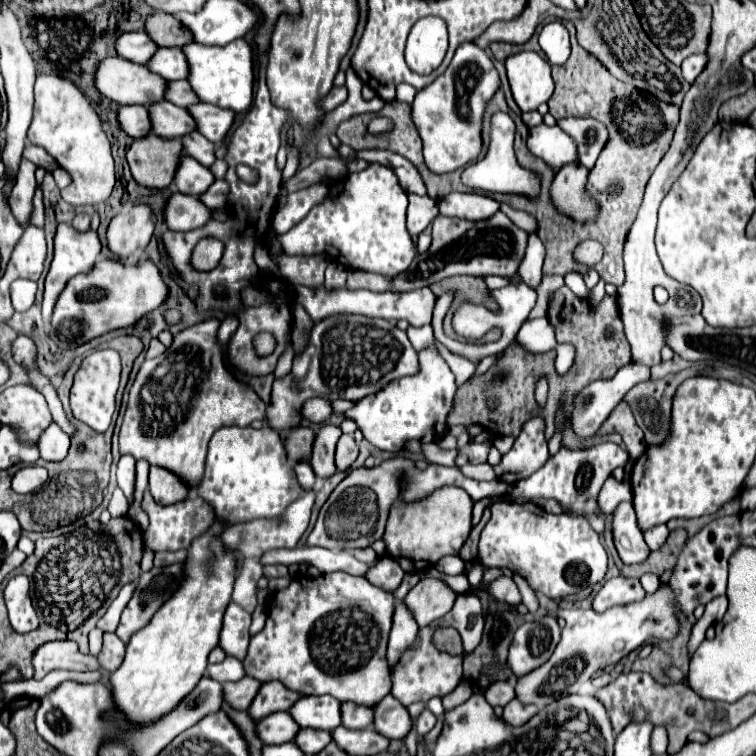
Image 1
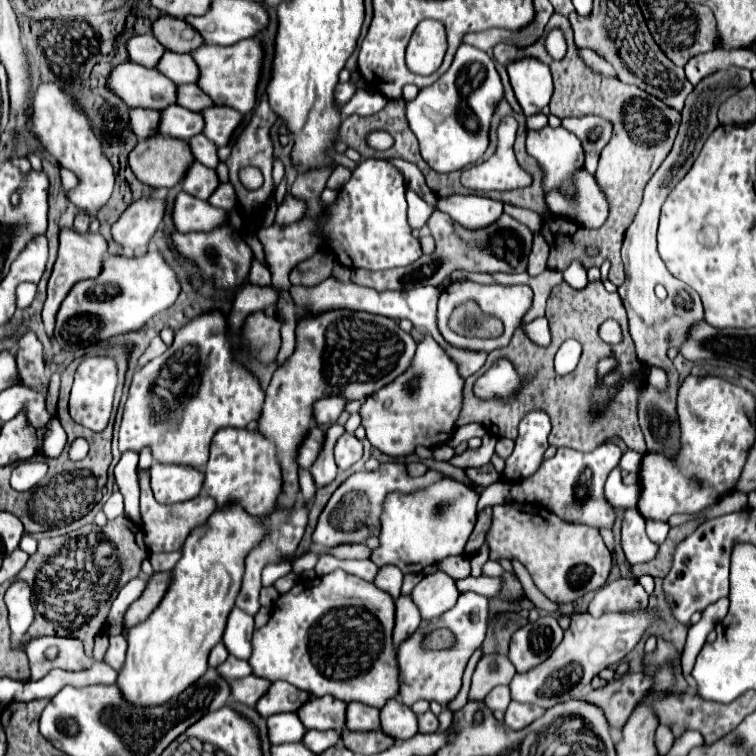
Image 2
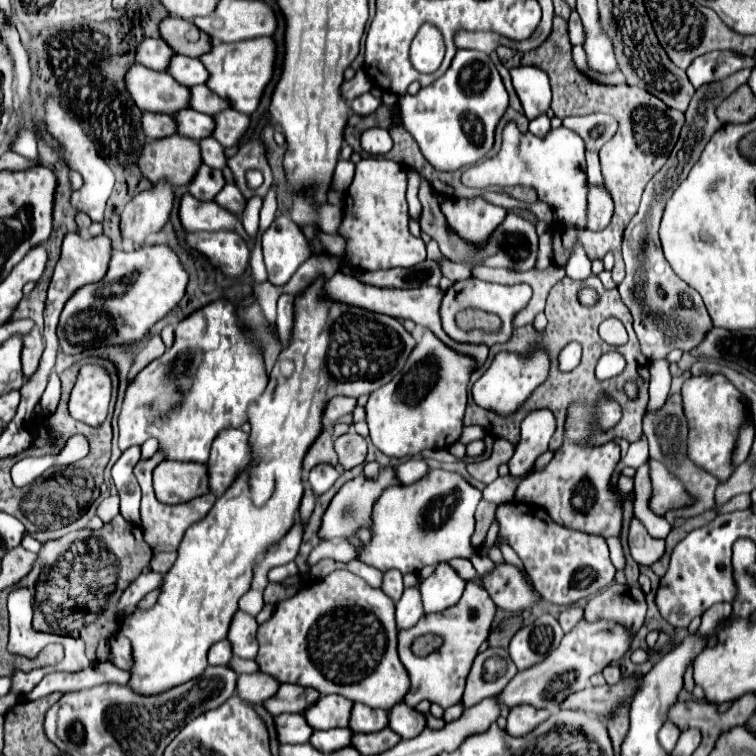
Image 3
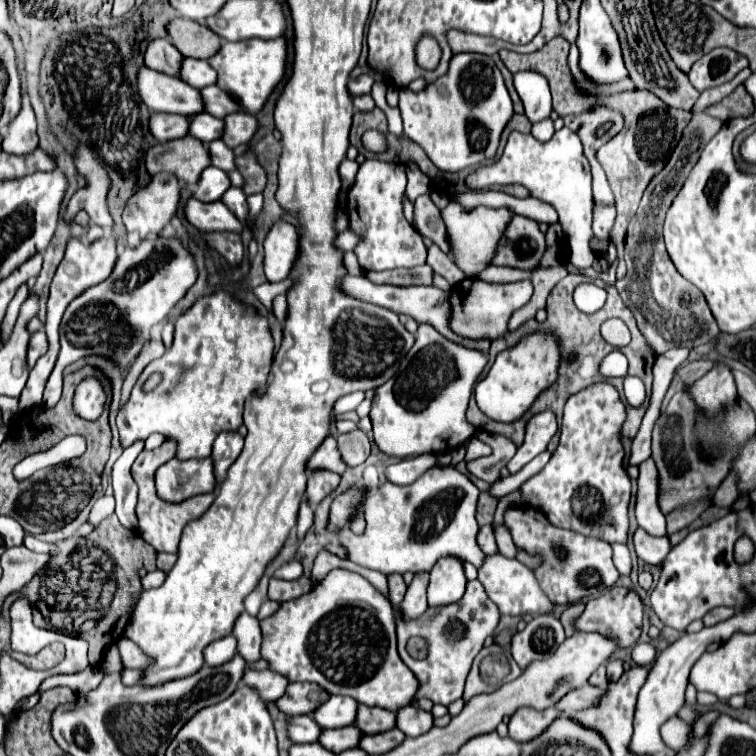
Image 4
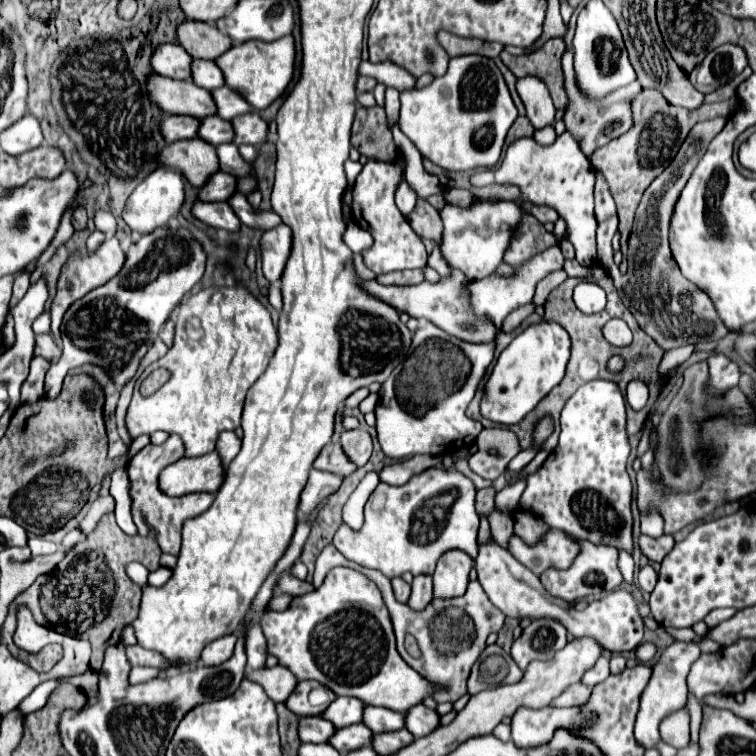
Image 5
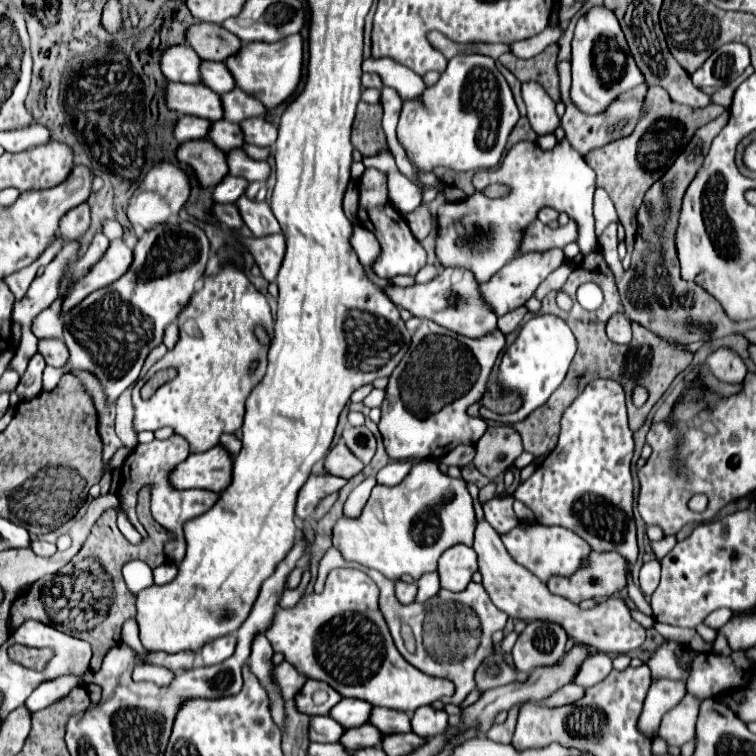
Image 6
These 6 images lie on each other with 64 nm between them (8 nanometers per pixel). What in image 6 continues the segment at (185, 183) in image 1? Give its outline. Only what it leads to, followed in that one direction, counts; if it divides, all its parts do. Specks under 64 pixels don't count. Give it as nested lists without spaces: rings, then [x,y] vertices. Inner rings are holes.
[[[226,176],[216,188],[214,188],[214,192],[212,192],[212,198],[214,198],[214,202],[218,202],[218,204],[234,204],[240,196],[244,196],[244,192],[246,192],[246,188],[248,188],[248,182],[246,180],[240,180],[240,178],[236,178],[236,176]]]

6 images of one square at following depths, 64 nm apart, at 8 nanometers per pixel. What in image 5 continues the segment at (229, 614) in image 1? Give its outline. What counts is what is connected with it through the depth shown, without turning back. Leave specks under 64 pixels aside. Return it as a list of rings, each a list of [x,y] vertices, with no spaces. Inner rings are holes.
[[[252,622],[248,626],[248,636],[246,636],[246,654],[248,654],[248,666],[252,670],[262,670],[266,668],[266,658],[268,658],[268,644],[262,634],[262,628],[258,622]]]

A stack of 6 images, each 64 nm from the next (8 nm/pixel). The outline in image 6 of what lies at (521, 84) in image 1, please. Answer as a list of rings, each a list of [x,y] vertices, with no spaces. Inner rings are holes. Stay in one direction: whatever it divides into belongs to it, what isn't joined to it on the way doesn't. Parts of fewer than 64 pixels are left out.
[[[536,82],[522,84],[522,96],[528,110],[528,120],[538,136],[554,134],[560,126],[560,118],[554,110],[552,98],[544,92],[544,88]]]

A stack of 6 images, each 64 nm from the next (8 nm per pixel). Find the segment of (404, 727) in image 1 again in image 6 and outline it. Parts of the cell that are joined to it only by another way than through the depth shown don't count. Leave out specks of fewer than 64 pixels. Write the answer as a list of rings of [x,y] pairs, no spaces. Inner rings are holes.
[[[424,706],[412,714],[412,732],[422,738],[440,736],[446,732],[446,728],[448,728],[448,714],[444,710]]]

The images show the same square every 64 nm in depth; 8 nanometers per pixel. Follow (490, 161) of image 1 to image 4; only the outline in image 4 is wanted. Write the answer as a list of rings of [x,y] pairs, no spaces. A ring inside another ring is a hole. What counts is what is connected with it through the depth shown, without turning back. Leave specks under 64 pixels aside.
[[[558,130],[552,140],[538,142],[532,134],[520,134],[512,132],[508,138],[508,144],[504,148],[502,158],[496,162],[482,166],[474,170],[466,184],[470,188],[488,188],[488,186],[504,186],[504,184],[522,184],[530,190],[530,196],[548,202],[558,212],[559,223],[564,228],[564,235],[568,242],[568,261],[576,268],[588,268],[592,266],[596,254],[592,250],[592,174],[590,164],[582,152],[580,138],[568,130]]]

